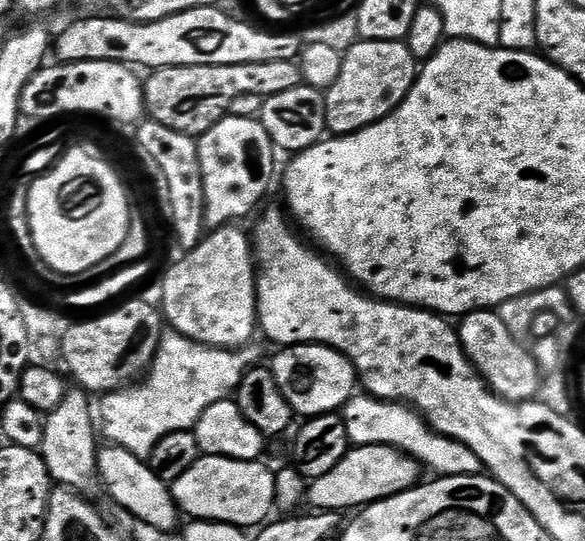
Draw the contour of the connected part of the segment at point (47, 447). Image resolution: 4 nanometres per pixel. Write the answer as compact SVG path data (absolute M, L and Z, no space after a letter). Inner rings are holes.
M80 388L66 389L59 408L44 415L42 442L39 447L41 458L47 464L50 479L58 487L74 491L82 496L101 494L101 475L97 473L99 430L95 425L95 406L89 403L90 395Z

